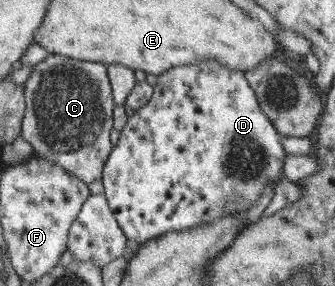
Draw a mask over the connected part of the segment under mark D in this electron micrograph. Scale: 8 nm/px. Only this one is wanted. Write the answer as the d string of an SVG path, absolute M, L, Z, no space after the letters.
M206 59L198 65L180 65L170 71L162 73L157 78L154 95L146 106L135 110L126 125L120 132L120 137L106 162L104 173L102 174L103 189L108 198L109 207L113 210L118 224L125 231L129 240L134 240L140 244L152 241L169 233L170 231L184 231L190 228L203 225L212 219L223 217L231 213L244 213L262 193L263 187L271 183L271 187L282 178L282 162L286 156L286 151L282 149L281 135L274 129L273 123L265 116L265 112L257 103L257 96L249 83L244 81L242 71L234 71L228 67L222 67L214 59Z

